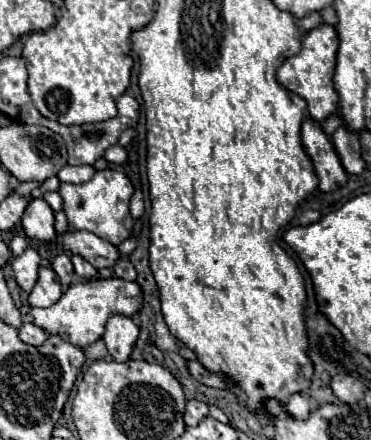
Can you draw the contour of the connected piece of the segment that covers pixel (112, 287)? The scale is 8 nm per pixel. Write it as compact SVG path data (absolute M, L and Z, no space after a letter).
M109 277L109 279L91 279L69 285L69 289L61 295L61 299L55 305L47 309L33 307L29 313L33 317L33 323L45 329L47 333L59 335L63 341L69 341L77 347L87 347L103 335L109 315L115 313L133 315L135 311L141 309L141 301L143 301L143 293L137 283L129 283L119 277Z

